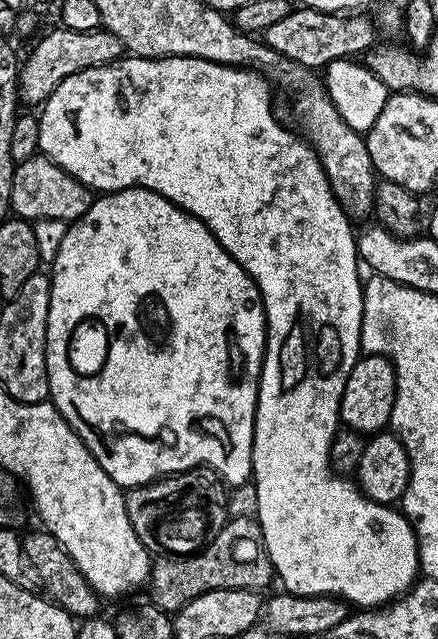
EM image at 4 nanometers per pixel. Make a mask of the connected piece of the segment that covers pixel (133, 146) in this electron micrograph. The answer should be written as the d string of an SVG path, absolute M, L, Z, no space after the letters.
M129 55L126 56L120 63L114 63L112 65L96 65L90 69L84 69L75 75L71 75L67 79L63 79L59 84L57 84L53 94L50 97L44 98L43 104L45 104L45 106L42 107L41 113L39 112L39 120L37 122L37 126L39 127L39 143L37 144L37 148L46 158L48 158L48 160L53 162L54 166L56 166L58 170L64 171L74 182L82 181L82 183L77 183L84 186L86 190L89 188L101 189L97 191L125 191L130 187L141 186L146 190L152 191L154 194L167 198L167 200L172 201L174 205L178 205L178 207L184 209L186 213L192 213L193 216L201 220L201 222L204 223L206 227L215 234L215 236L217 236L217 242L219 242L221 246L223 246L229 254L245 268L245 270L249 273L249 276L253 278L253 282L256 283L257 289L260 291L265 302L265 324L267 326L267 336L265 339L265 359L261 363L261 379L257 382L257 416L253 419L253 475L251 478L251 484L255 487L255 491L259 495L259 503L257 504L255 520L257 520L261 525L261 530L263 531L263 543L265 544L265 550L269 556L269 562L273 564L273 571L276 580L278 582L282 581L282 583L285 584L282 586L284 592L286 593L294 593L297 597L340 599L342 602L348 603L350 606L360 607L365 611L372 611L378 607L384 607L396 601L398 597L408 593L418 580L419 570L421 567L421 556L417 550L417 536L413 530L413 524L405 518L405 514L401 512L400 508L394 507L393 505L381 505L377 501L372 501L366 493L361 492L361 490L357 488L356 484L354 484L348 476L340 473L334 473L333 466L329 463L329 452L333 447L333 440L335 439L337 430L342 424L341 396L343 395L343 387L347 387L347 375L351 375L351 371L355 367L357 360L359 360L359 354L361 353L361 320L363 319L363 299L365 298L365 294L363 292L363 276L361 277L360 271L357 270L357 265L359 266L359 254L355 248L355 232L353 233L353 229L351 227L353 225L351 224L349 217L346 216L344 210L341 209L341 205L337 201L337 198L334 197L334 192L330 188L330 179L325 173L324 167L321 165L320 158L305 141L304 143L306 146L299 138L292 137L292 135L289 134L275 118L273 118L273 109L269 106L269 89L265 86L264 80L266 81L264 76L258 75L256 72L250 71L248 68L217 65L213 61L204 61L198 57L162 57L160 59L154 59L151 57L134 57Z

